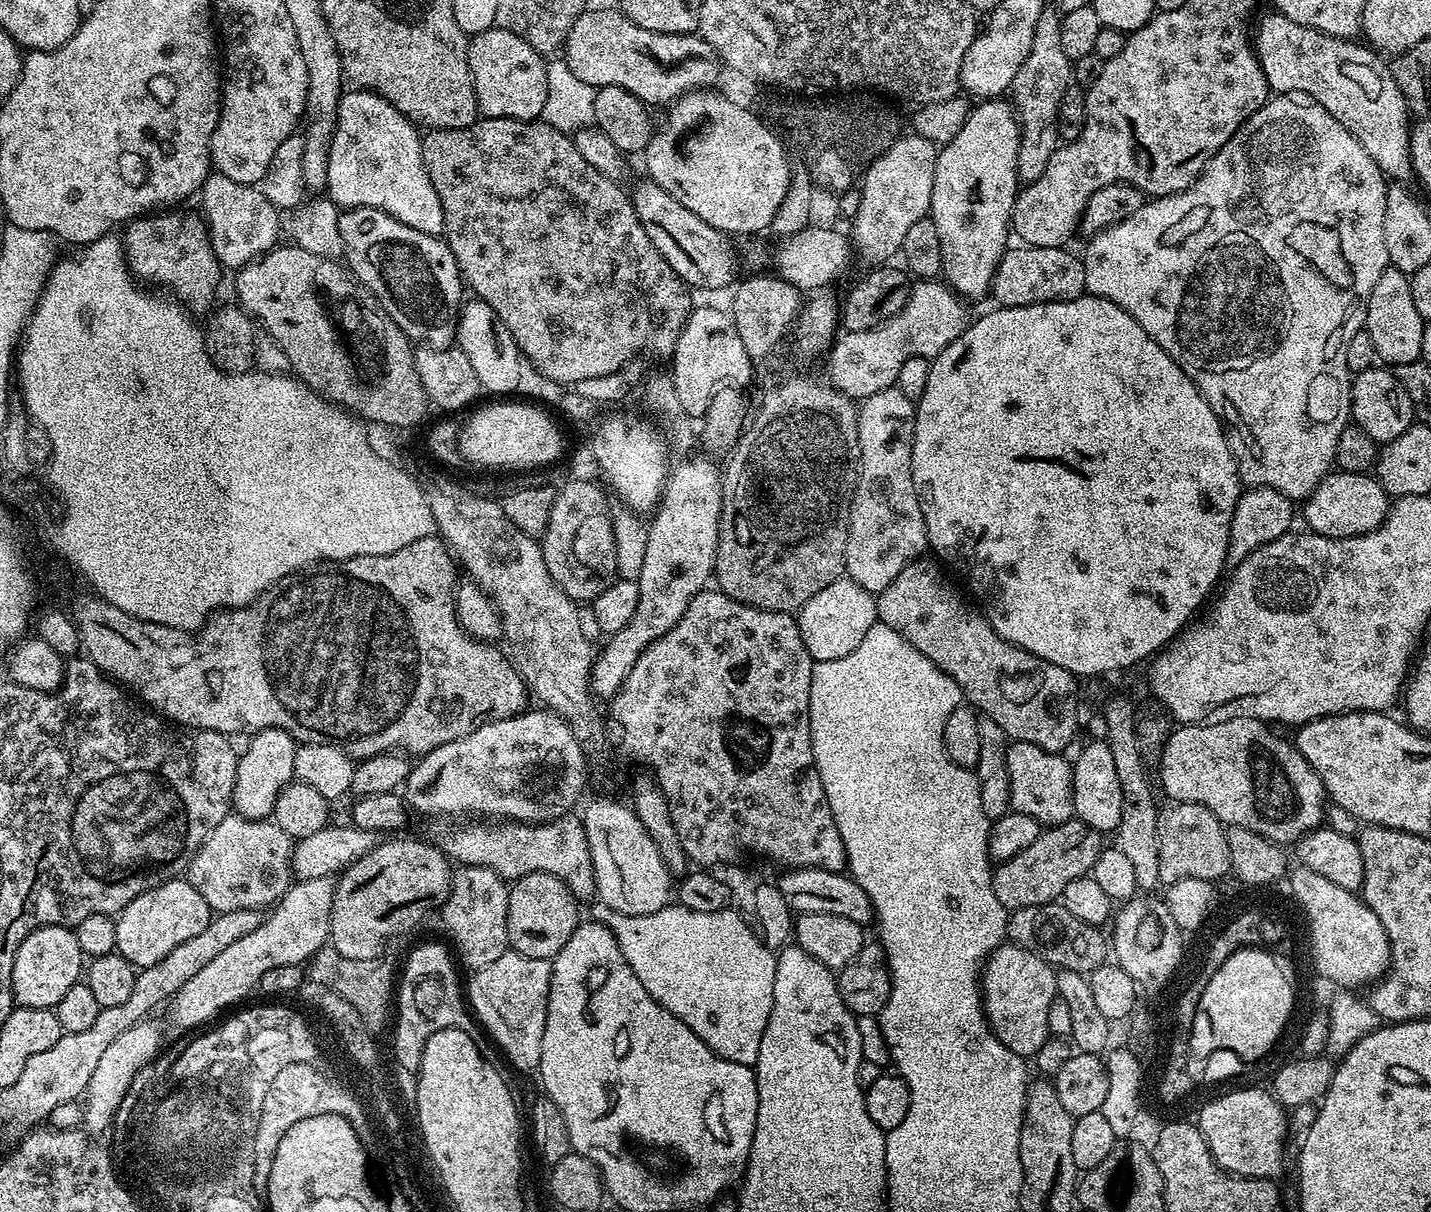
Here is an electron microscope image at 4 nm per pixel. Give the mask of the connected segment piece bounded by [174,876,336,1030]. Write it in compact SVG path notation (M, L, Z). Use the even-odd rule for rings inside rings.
M332 876L293 883L269 911L273 912L261 919L258 930L246 934L246 938L238 938L234 946L226 946L226 950L222 950L214 962L202 966L202 970L198 970L198 974L194 974L194 978L176 993L176 1020L184 1027L181 1029L188 1030L186 1028L191 1024L202 1023L204 1012L216 1016L223 1008L238 1003L251 988L255 989L259 985L266 970L274 966L303 965L311 961L329 939L335 893Z

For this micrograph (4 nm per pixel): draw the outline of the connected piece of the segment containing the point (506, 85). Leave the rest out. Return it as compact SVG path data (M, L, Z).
M491 27L468 42L468 65L472 75L472 85L476 91L477 109L485 117L514 118L515 120L534 120L543 117L548 93L548 69L546 60L537 52L530 42L518 38L518 34L508 32L504 28Z

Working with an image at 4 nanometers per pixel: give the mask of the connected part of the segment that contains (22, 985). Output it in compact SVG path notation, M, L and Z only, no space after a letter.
M45 924L29 931L28 937L18 946L14 958L12 995L17 1005L25 1008L51 1008L81 979L82 953L75 931Z

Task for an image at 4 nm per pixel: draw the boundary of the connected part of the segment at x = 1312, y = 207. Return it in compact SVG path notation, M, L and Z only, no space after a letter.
M1272 98L1265 102L1250 119L1244 121L1238 131L1212 155L1210 163L1206 165L1203 172L1200 173L1200 177L1190 187L1183 188L1182 191L1176 192L1172 196L1149 199L1137 212L1130 214L1130 218L1126 218L1091 237L1087 241L1088 249L1082 252L1086 282L1088 283L1087 291L1093 296L1101 296L1103 300L1114 302L1122 310L1126 310L1126 314L1133 316L1142 326L1142 330L1146 330L1146 334L1150 334L1150 338L1154 338L1154 342L1158 342L1158 346L1162 346L1162 350L1166 350L1166 354L1170 354L1170 358L1174 358L1174 362L1178 362L1182 371L1196 383L1196 389L1208 399L1209 406L1222 417L1223 423L1230 433L1231 443L1234 445L1234 459L1238 465L1241 481L1248 486L1277 488L1279 492L1296 502L1307 498L1316 489L1316 485L1329 475L1336 458L1338 438L1342 434L1342 430L1349 427L1352 415L1352 380L1346 366L1346 346L1350 342L1350 338L1354 338L1354 334L1365 327L1368 319L1368 299L1374 290L1374 282L1378 282L1384 269L1389 267L1386 246L1382 238L1382 218L1386 210L1388 184L1383 179L1376 180L1376 176L1378 177L1378 169L1374 158L1370 158L1366 154L1366 150L1354 139L1352 132L1346 130L1346 126L1342 126L1342 122L1333 118L1326 109L1321 108L1315 102L1305 102L1300 98Z

